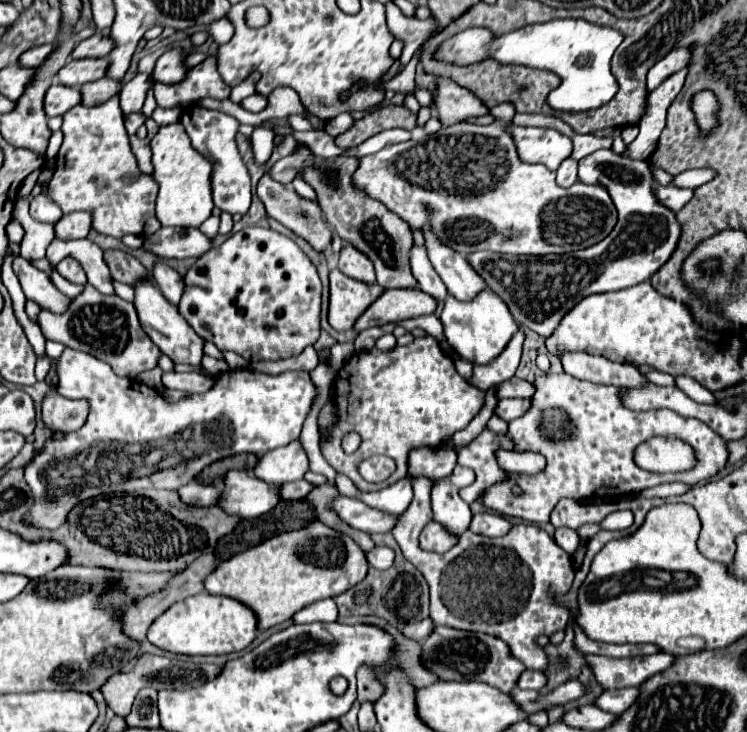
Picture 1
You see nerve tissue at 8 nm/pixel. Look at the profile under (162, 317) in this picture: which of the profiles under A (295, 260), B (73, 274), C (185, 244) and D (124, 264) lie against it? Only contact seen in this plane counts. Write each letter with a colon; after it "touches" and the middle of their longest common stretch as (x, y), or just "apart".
A: touches (189, 324)
B: apart
C: apart
D: touches (140, 279)

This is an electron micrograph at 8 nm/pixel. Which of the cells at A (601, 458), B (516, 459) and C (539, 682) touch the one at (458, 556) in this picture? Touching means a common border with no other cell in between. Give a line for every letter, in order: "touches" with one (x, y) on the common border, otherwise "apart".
A: touches (532, 523)
B: apart
C: touches (535, 669)

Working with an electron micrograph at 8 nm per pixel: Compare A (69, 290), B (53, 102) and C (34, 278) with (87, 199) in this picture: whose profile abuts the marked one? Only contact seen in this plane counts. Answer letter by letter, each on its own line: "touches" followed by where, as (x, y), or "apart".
A: apart
B: touches (71, 108)
C: apart

